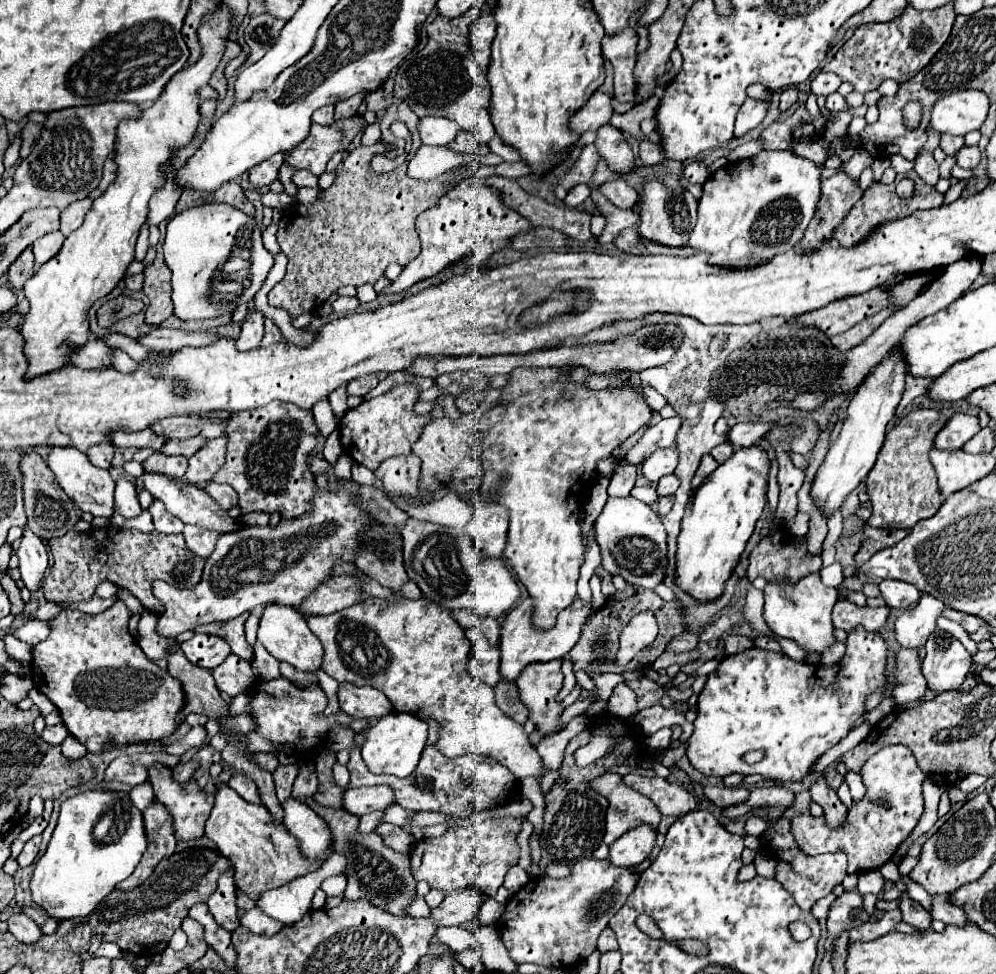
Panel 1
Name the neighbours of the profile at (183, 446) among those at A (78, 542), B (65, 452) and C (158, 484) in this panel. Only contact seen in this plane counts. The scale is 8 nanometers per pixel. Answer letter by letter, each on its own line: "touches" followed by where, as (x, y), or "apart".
A: apart
B: apart
C: apart

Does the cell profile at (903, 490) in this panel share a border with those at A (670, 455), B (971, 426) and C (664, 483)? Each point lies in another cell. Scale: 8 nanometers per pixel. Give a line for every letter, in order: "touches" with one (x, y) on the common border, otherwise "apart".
A: apart
B: touches (937, 432)
C: apart

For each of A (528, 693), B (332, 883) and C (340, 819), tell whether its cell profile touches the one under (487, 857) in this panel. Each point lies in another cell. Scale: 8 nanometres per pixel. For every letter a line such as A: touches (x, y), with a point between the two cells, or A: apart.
A: apart
B: apart
C: touches (410, 869)

